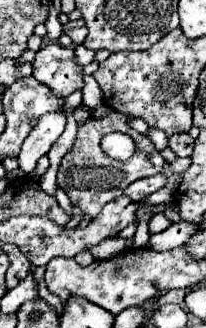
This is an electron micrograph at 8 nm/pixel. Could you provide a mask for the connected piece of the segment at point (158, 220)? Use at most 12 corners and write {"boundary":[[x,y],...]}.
{"boundary":[[164,214],[150,218],[150,234],[162,232],[170,226]]}

